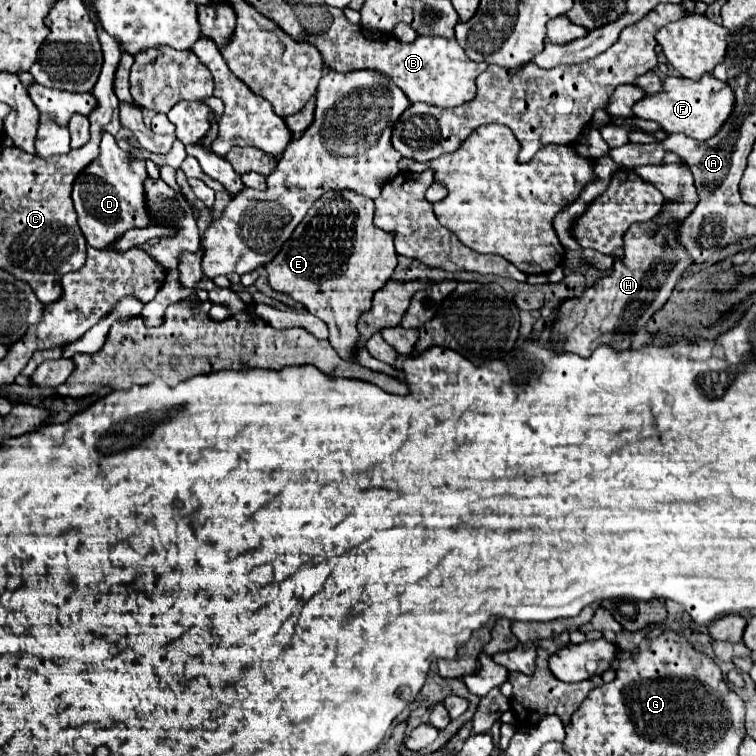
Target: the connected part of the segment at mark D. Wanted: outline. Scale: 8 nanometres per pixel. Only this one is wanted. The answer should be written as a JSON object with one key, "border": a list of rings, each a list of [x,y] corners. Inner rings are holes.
{"border":[[[103,135],[99,157],[77,177],[73,185],[73,203],[79,215],[79,227],[87,243],[95,249],[113,249],[115,241],[133,227],[149,227],[151,215],[145,203],[145,163],[125,163],[125,151],[119,149],[113,135]]]}

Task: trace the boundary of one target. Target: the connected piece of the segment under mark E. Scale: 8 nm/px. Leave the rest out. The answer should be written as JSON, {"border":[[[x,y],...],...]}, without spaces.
{"border":[[[329,191],[317,199],[317,203],[307,211],[303,221],[297,225],[293,235],[281,247],[271,263],[265,265],[269,285],[301,303],[309,313],[317,315],[329,327],[329,343],[339,353],[341,359],[351,359],[357,351],[359,331],[357,321],[359,317],[369,311],[371,297],[379,291],[393,275],[397,267],[397,253],[393,247],[393,235],[377,229],[373,225],[373,211],[375,205],[371,199],[363,199],[353,191]]]}

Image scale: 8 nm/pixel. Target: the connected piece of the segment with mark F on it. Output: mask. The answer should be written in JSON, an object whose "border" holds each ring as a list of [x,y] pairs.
{"border":[[[713,75],[701,77],[701,81],[691,81],[685,77],[667,77],[663,83],[663,91],[657,95],[643,97],[633,111],[637,117],[651,119],[661,123],[667,133],[685,133],[691,139],[707,141],[711,139],[729,119],[735,107],[735,93],[729,83],[713,79]]]}

